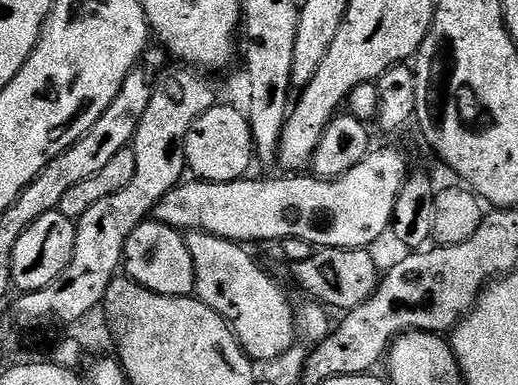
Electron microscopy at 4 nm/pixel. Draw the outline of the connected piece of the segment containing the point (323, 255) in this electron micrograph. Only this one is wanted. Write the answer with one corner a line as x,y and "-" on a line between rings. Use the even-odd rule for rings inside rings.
318,248
311,259
292,262
293,277
306,293
306,298
320,303
330,310
348,311
367,303
379,284
377,261
369,249
326,249

